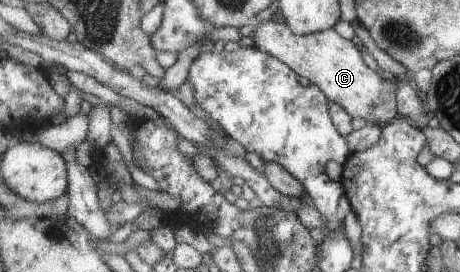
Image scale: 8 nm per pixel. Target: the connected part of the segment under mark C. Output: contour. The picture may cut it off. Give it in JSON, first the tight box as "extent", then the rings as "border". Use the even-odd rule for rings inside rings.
{"extent":[251,18,407,125],"border":[[[274,18],[254,26],[251,37],[254,45],[268,54],[282,59],[294,72],[306,78],[310,85],[318,86],[329,98],[330,102],[345,109],[350,117],[360,117],[366,123],[389,125],[400,116],[397,103],[398,88],[407,83],[407,78],[394,78],[383,71],[364,62],[358,46],[343,38],[334,29],[314,34],[296,34],[286,21]]]}

